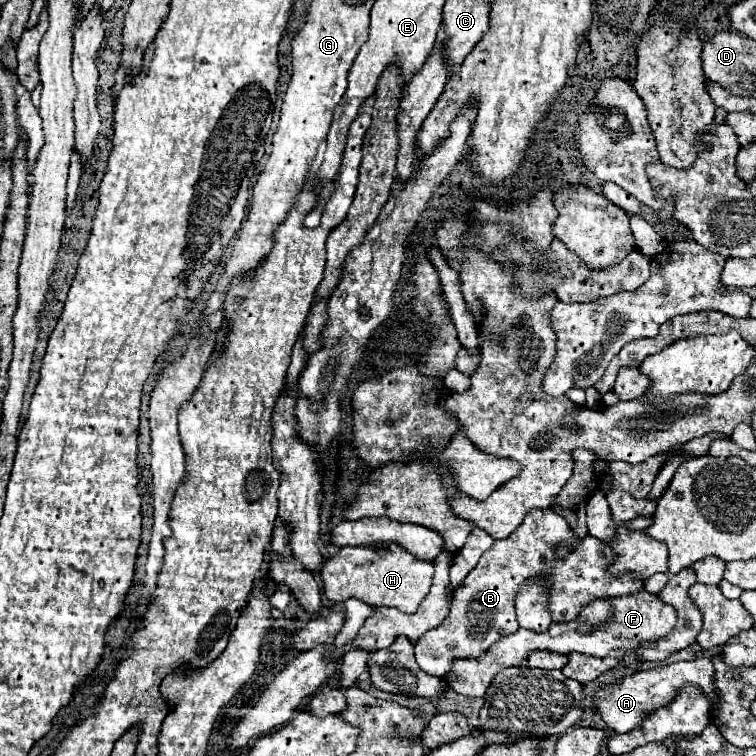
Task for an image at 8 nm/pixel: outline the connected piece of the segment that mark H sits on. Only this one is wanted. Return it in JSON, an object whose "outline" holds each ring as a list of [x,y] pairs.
{"outline":[[[387,543],[385,553],[379,553],[377,547],[345,547],[323,563],[321,579],[325,595],[331,603],[357,597],[369,605],[389,605],[403,613],[413,613],[425,593],[429,593],[433,561],[421,561],[397,543]]]}

